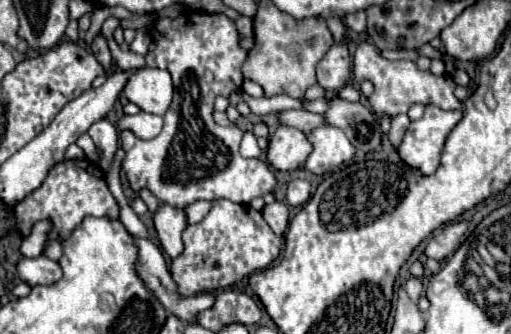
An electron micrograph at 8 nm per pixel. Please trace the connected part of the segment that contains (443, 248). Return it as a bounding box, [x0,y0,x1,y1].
[425,221,469,261]

